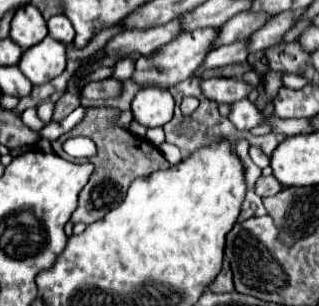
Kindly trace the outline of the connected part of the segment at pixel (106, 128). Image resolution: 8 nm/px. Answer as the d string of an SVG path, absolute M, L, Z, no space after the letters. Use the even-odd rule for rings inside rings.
M87 108L85 118L69 134L63 134L59 140L53 142L53 152L59 154L61 158L69 158L69 154L61 146L67 138L87 136L97 144L97 154L93 158L89 158L89 162L95 166L95 170L93 170L93 176L89 178L89 182L79 192L79 206L71 216L73 224L75 222L91 224L91 222L103 218L111 208L115 208L123 202L127 188L135 178L149 176L155 170L169 168L169 162L163 158L163 154L151 142L147 142L145 138L137 138L129 130L117 126L115 120L119 114L121 112L117 108Z

